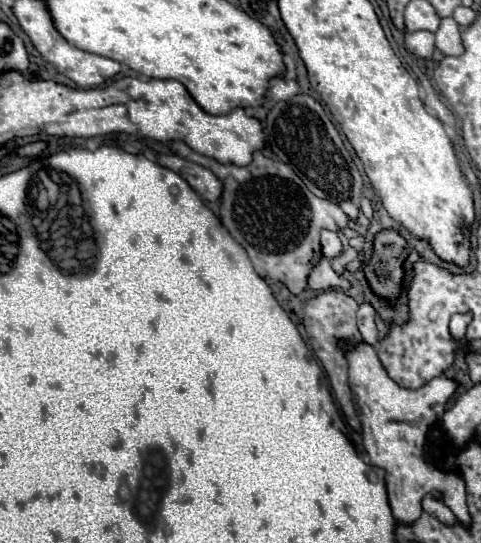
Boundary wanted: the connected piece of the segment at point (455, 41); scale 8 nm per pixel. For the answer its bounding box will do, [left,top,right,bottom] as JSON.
[435,18,463,56]

